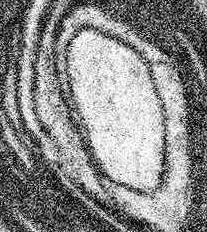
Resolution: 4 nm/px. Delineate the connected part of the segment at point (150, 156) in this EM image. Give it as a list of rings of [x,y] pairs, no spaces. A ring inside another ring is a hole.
[[[81,30],[69,43],[68,71],[65,81],[69,90],[77,124],[82,130],[87,149],[96,167],[112,186],[124,184],[135,195],[146,195],[163,183],[165,159],[165,119],[161,111],[161,99],[157,99],[157,87],[153,87],[151,67],[147,65],[129,43],[121,43],[111,35],[97,30]]]

